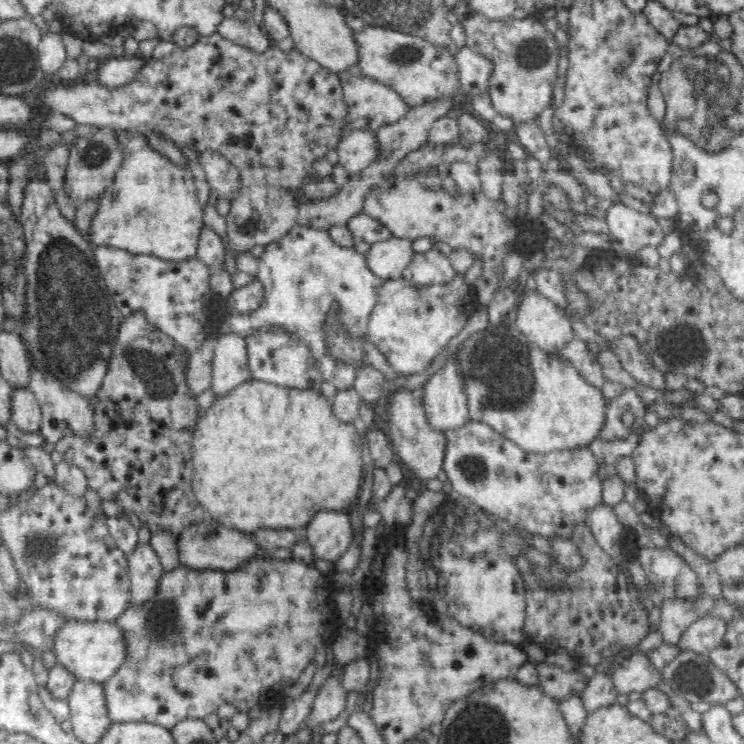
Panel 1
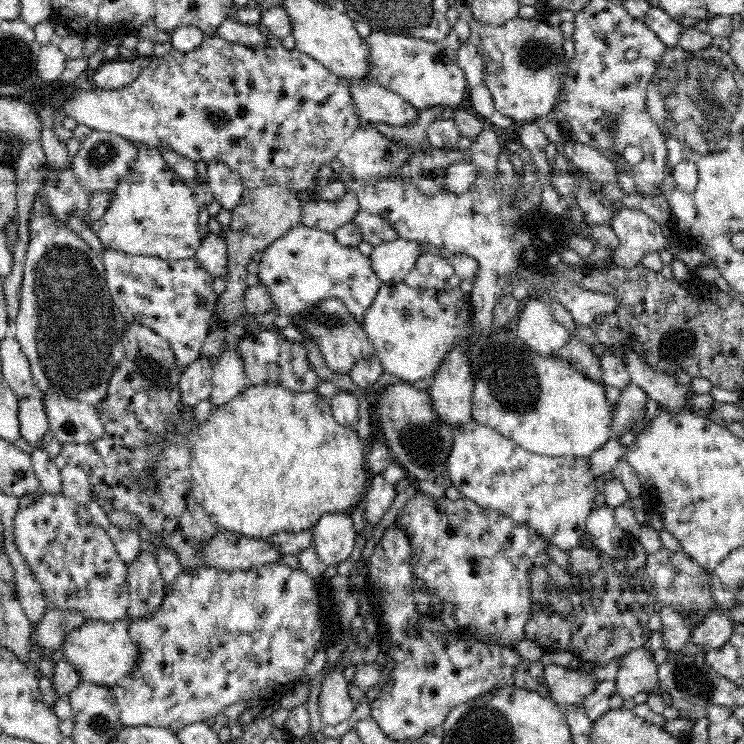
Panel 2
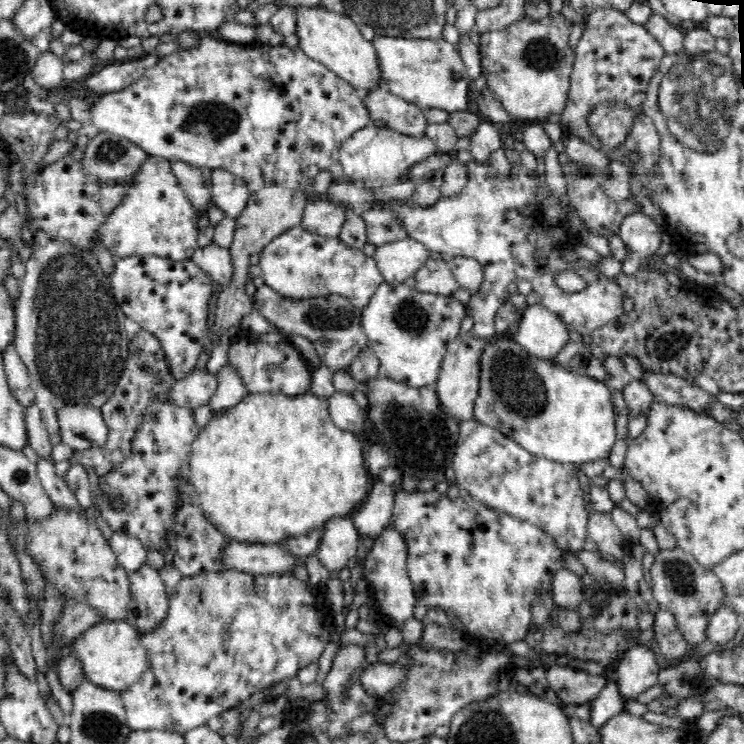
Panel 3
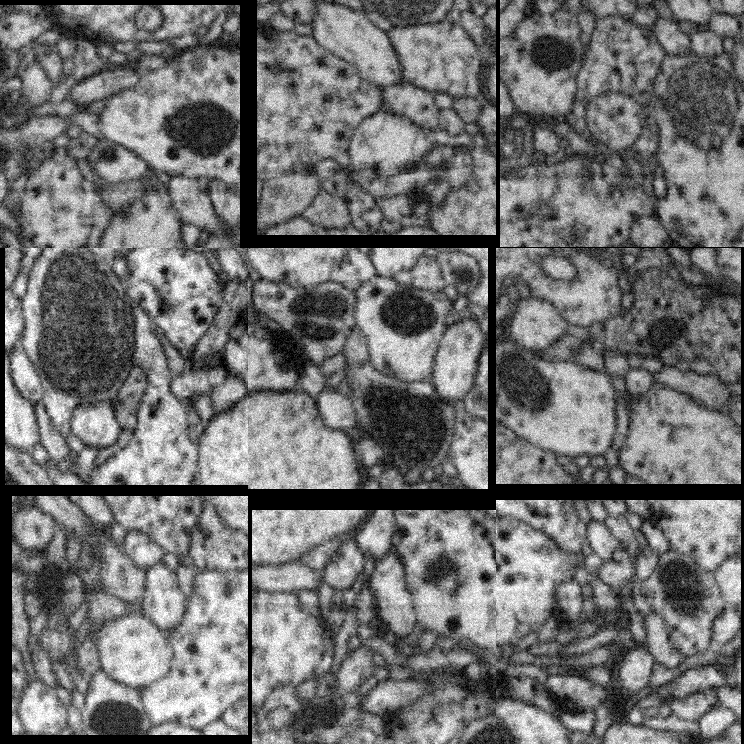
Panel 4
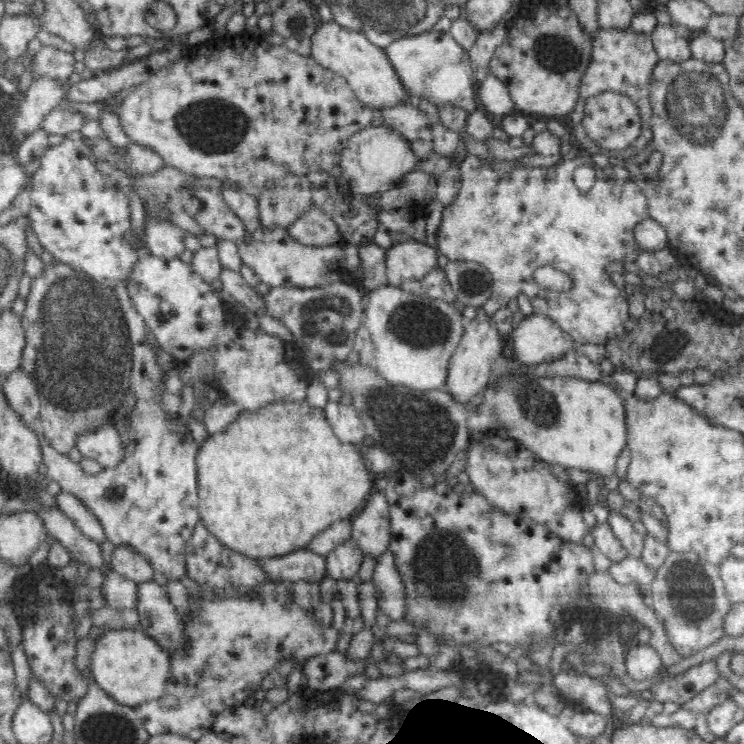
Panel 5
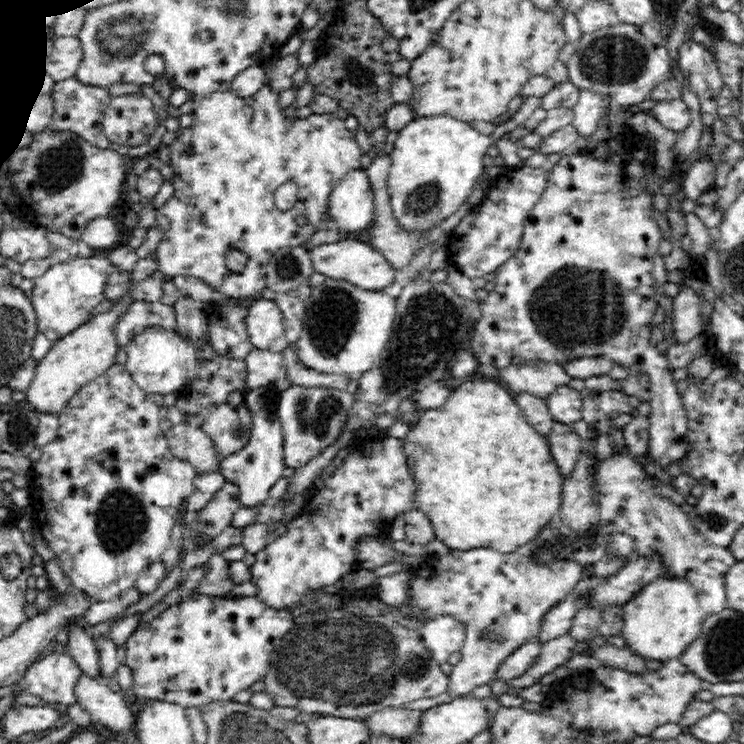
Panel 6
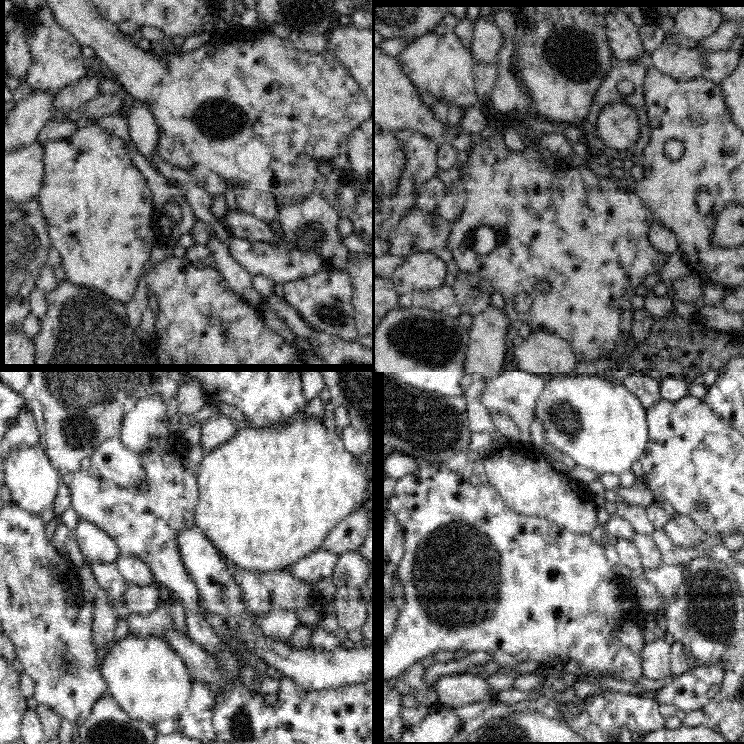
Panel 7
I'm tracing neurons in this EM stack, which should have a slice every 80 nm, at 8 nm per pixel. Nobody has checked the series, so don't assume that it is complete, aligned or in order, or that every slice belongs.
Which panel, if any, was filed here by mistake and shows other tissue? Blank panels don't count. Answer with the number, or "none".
none

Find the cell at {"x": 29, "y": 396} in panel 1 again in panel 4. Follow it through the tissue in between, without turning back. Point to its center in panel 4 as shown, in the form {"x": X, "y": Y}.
{"x": 56, "y": 445}

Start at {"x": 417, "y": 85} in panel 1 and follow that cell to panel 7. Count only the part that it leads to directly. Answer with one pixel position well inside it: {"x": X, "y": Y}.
{"x": 441, "y": 63}

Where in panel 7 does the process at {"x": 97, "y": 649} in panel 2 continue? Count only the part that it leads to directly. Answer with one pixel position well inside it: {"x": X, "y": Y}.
{"x": 145, "y": 676}

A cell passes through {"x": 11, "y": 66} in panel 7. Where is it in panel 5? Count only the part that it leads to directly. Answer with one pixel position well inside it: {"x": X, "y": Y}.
{"x": 15, "y": 32}

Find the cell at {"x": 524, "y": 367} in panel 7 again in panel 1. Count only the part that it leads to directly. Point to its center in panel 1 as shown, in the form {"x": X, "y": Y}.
{"x": 543, "y": 324}

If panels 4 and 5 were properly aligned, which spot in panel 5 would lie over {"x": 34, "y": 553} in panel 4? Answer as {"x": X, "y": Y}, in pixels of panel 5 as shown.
{"x": 22, "y": 562}

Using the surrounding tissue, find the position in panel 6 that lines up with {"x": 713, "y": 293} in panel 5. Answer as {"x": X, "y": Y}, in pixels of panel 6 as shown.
{"x": 308, "y": 28}

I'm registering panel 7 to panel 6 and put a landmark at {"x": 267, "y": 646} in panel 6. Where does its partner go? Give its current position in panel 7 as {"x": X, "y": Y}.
{"x": 99, "y": 270}

